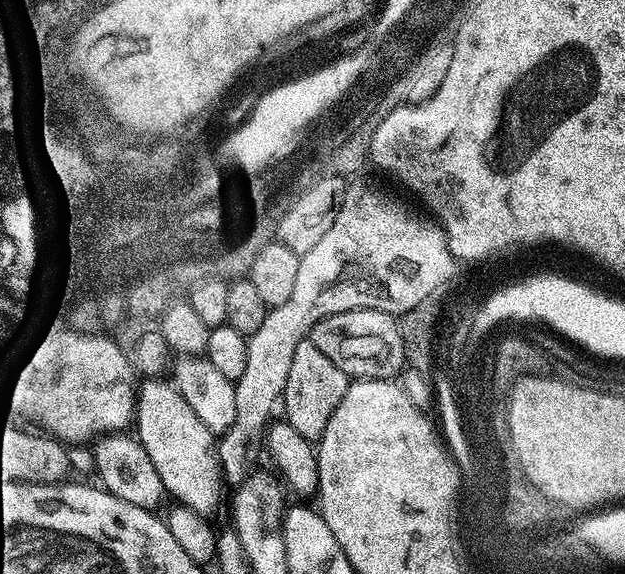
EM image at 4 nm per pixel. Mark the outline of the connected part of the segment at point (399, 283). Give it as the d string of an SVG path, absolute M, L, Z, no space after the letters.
M351 183L347 187L347 193L344 195L344 203L340 203L340 211L336 211L336 223L332 223L332 227L328 231L328 235L323 235L320 238L320 243L316 243L316 247L312 247L312 251L301 254L298 262L300 263L299 270L296 271L296 284L292 291L291 297L288 298L288 303L283 305L273 306L267 312L264 323L260 323L260 327L255 333L249 334L246 346L248 347L248 363L244 367L244 375L240 375L240 379L234 382L234 390L236 391L236 423L226 433L221 434L220 440L217 442L218 459L222 463L222 472L225 480L234 484L234 487L241 486L247 480L248 474L251 472L250 460L254 457L254 452L257 449L261 450L264 445L264 430L271 424L272 416L270 412L282 400L282 392L288 383L288 371L292 371L292 355L296 351L296 347L301 341L307 340L310 335L310 329L320 319L324 319L328 315L336 315L340 311L352 311L353 309L375 309L376 311L384 311L395 315L402 315L402 301L404 297L410 297L410 289L418 289L418 293L422 291L424 295L428 295L431 289L442 280L445 272L449 270L448 262L451 256L450 248L446 245L446 234L433 220L421 221L418 217L413 217L404 206L398 201L393 201L390 197L384 197L377 193L374 189L369 189L363 183Z

